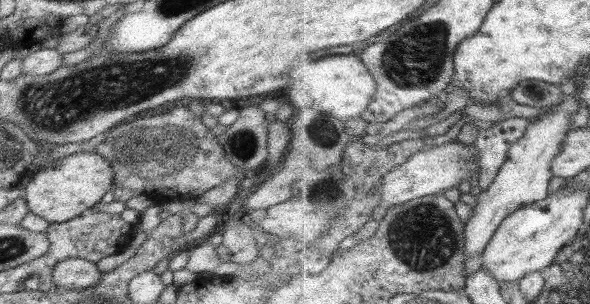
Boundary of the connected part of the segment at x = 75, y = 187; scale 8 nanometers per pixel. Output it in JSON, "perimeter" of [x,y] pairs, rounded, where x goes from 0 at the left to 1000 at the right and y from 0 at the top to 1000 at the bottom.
{"perimeter":[[[136,500],[105,520],[81,553],[59,566],[41,625],[49,697],[88,734],[108,734],[137,711],[169,668],[173,648],[192,625],[195,605],[190,539],[163,503]]]}

